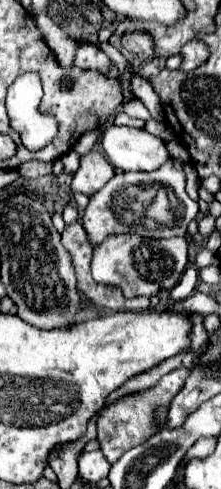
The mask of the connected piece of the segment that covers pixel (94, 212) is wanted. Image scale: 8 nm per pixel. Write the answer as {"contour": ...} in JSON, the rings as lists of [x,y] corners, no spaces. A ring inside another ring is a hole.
{"contour":[[[169,156],[155,172],[117,172],[101,190],[97,190],[83,212],[81,224],[91,246],[101,244],[111,234],[139,234],[143,238],[185,236],[189,222],[197,216],[199,206],[185,190],[183,160]]]}

